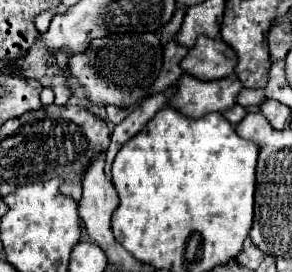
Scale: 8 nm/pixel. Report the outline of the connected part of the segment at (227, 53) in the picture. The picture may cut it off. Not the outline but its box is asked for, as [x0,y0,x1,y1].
[181,36,237,80]

